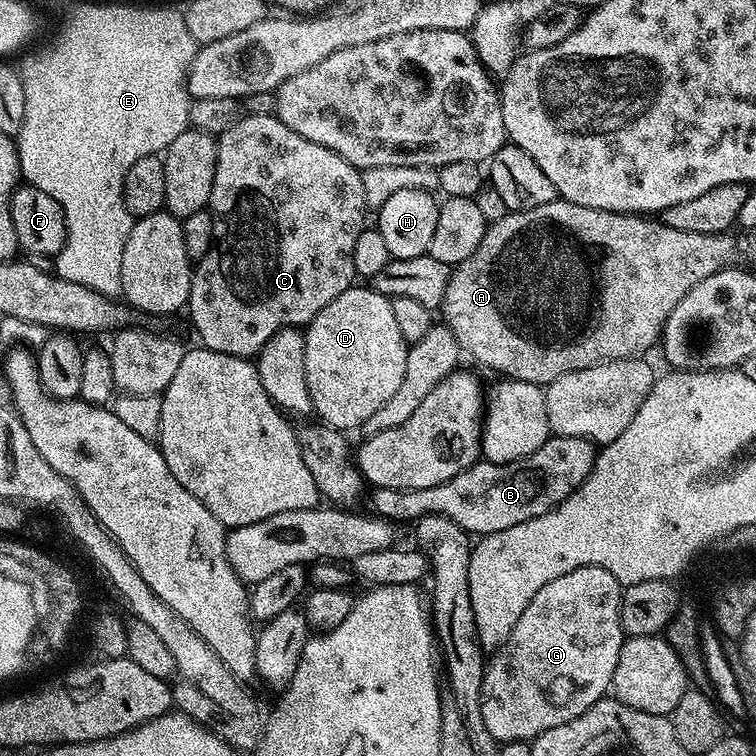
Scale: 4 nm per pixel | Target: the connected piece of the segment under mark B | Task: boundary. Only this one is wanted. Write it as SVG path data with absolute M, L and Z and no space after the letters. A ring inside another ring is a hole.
M553 435L525 459L510 464L479 460L436 487L403 490L375 487L370 500L371 509L394 522L414 522L424 515L442 514L469 534L489 536L498 530L510 530L510 526L541 516L560 504L587 478L593 468L595 453L595 445L589 440Z

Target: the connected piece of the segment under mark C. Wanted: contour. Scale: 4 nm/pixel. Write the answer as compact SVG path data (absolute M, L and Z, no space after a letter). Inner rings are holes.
M275 114L269 116L248 116L241 115L227 130L219 133L218 158L214 170L214 186L212 187L212 199L210 211L214 222L214 234L212 244L205 256L199 257L192 274L192 285L186 305L186 313L192 319L196 332L200 335L199 343L210 350L218 350L222 354L231 356L242 356L245 358L255 357L262 350L262 346L275 332L284 328L307 326L321 310L338 294L342 294L350 287L353 287L357 279L354 270L354 242L358 242L358 234L366 227L364 212L369 211L366 202L366 190L364 189L364 178L361 169L353 166L350 162L326 145L312 142L302 134L298 134L286 122L282 122Z

